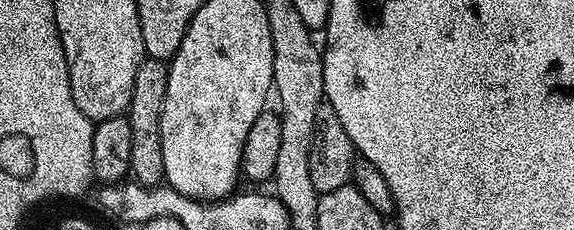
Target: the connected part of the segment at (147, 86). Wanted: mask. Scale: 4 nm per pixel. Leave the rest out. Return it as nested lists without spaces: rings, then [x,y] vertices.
[[[146,57],[136,72],[132,86],[128,110],[128,118],[132,125],[130,175],[133,182],[145,187],[157,187],[166,178],[164,173],[164,149],[162,148],[162,138],[160,137],[160,117],[164,113],[164,97],[168,93],[169,72],[167,60]]]

